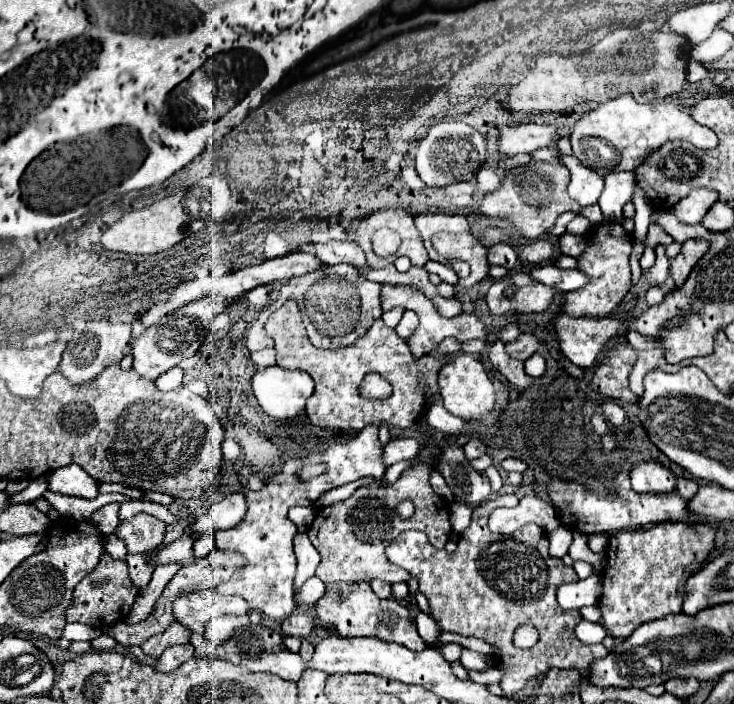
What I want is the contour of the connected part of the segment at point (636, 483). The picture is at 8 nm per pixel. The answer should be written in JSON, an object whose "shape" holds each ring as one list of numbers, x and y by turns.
{"shape":[[642,461,634,465,630,481,636,493,670,493,676,487,674,473,658,461]]}

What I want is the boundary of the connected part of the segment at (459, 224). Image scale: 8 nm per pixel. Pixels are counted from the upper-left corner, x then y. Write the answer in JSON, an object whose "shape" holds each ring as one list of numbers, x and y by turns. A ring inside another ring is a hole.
{"shape":[[420,213,416,215,416,227,424,239,426,251,432,261,444,261,432,247,430,237,438,231,468,231,468,219,464,215,446,215,446,213]]}

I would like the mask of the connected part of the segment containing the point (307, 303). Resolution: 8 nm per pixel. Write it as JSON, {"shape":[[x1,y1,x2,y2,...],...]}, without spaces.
{"shape":[[330,265,322,267,322,271,312,271,304,277,290,279,282,289,280,297,260,313,258,321,254,321,246,331,246,347,250,351,272,347,274,341,266,337,264,323,274,309,278,309,290,295,296,295,296,303,302,307,302,315,306,321,306,331,314,347,320,349,338,349,352,345,368,331,368,327,382,315,380,309,380,285,366,281,352,265]]}

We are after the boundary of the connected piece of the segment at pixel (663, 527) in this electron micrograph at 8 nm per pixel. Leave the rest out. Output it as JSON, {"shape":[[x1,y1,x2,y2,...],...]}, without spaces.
{"shape":[[690,521,690,523,660,523,660,525,650,525,648,529,628,529,628,531,618,531,608,539,606,547,606,569,602,575,602,599,600,599,600,609,604,613,604,627,612,637,626,639,634,633,636,627,640,627,646,621,682,613,682,599,684,599,684,583,686,579,698,571,710,551,714,549,716,543,716,527,710,525,708,521]]}

